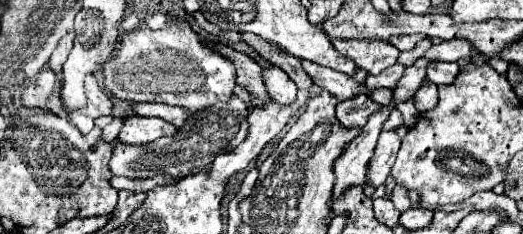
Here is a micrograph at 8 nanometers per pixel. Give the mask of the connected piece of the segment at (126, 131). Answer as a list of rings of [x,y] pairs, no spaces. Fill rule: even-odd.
[[[130,115],[124,119],[124,127],[118,133],[118,141],[144,145],[144,143],[152,143],[164,135],[174,135],[174,133],[176,133],[176,127],[166,123],[164,119]]]

